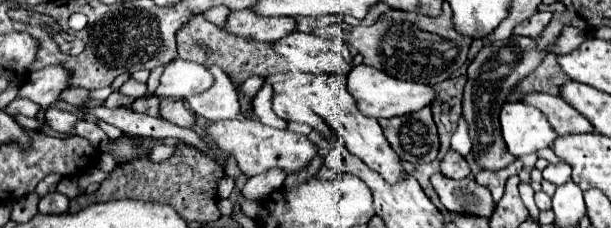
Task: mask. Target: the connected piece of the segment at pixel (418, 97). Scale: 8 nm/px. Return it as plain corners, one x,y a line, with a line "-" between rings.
360,64
352,70
352,74
348,76
348,88
350,88
350,94
356,98
360,112
372,118
394,118
394,116
412,114
412,112
422,110
424,106
430,106
438,98
438,92
432,86
398,80
366,64

